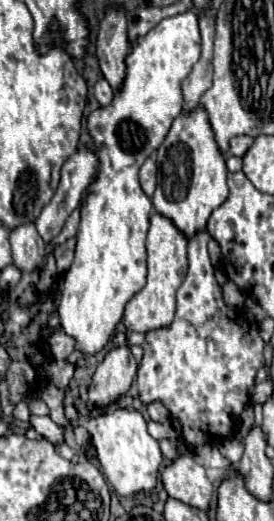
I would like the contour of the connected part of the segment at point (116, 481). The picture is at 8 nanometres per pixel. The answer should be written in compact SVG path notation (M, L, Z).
M116 409L114 413L104 413L88 421L78 419L84 429L90 433L90 443L96 449L100 467L108 483L122 497L134 497L138 493L150 493L158 483L158 473L164 463L158 441L146 431L146 421L140 413L130 409Z

